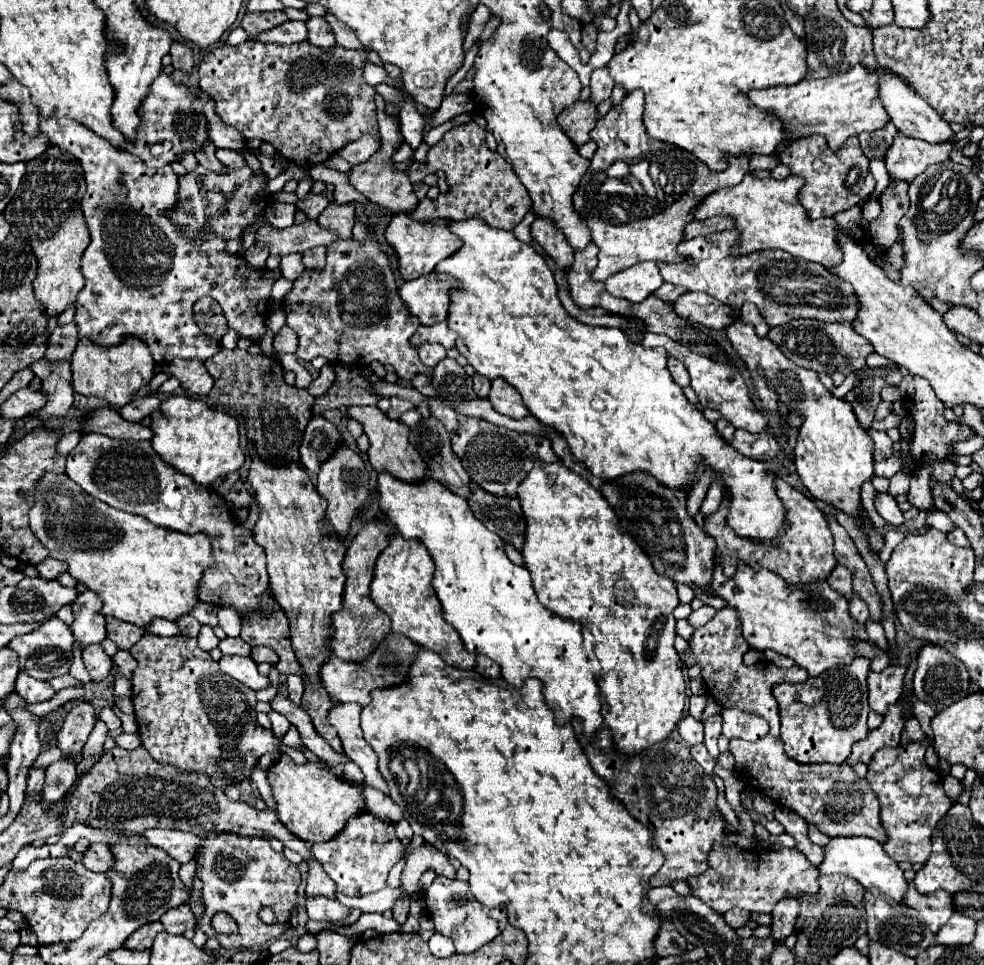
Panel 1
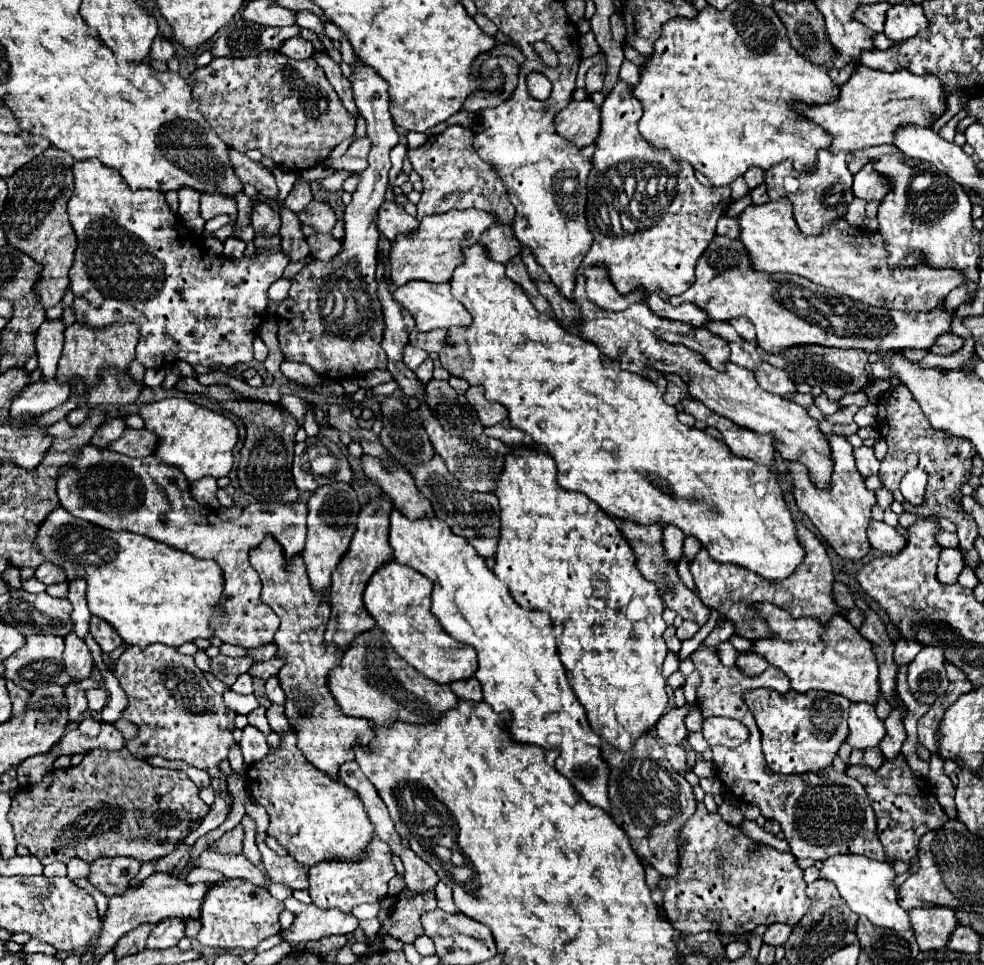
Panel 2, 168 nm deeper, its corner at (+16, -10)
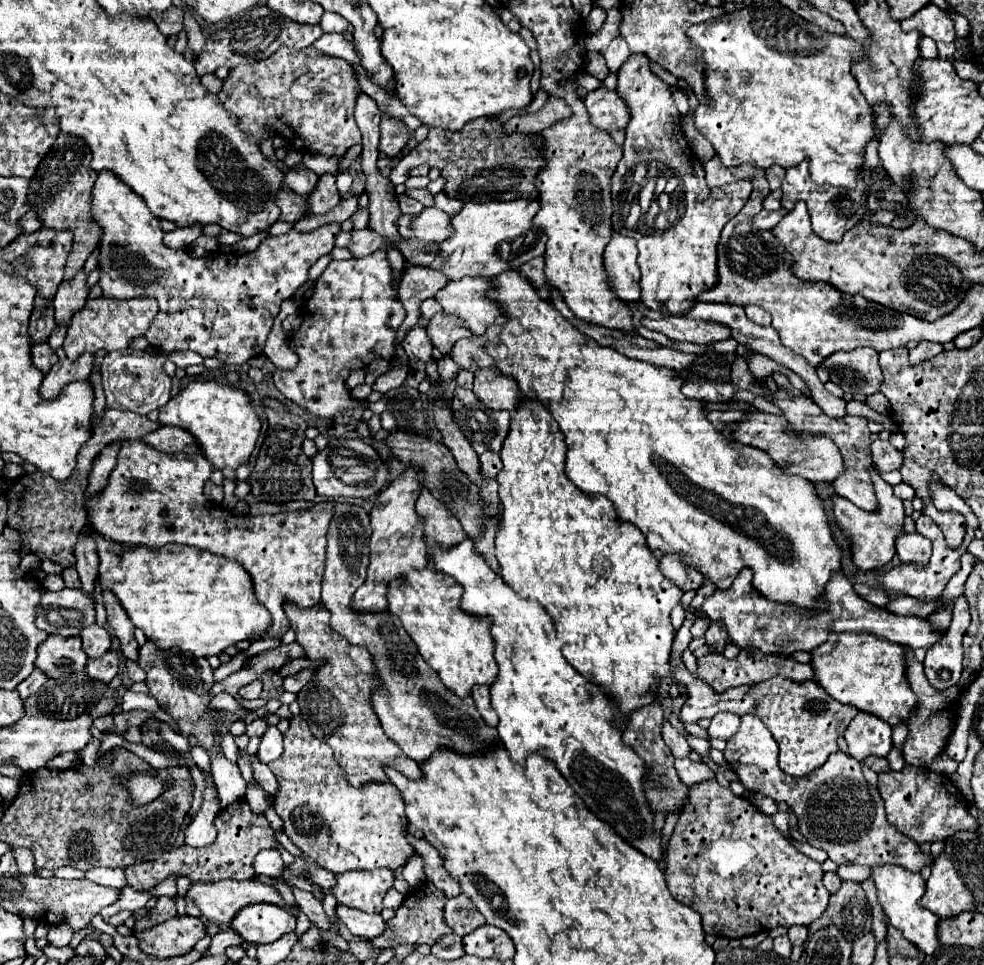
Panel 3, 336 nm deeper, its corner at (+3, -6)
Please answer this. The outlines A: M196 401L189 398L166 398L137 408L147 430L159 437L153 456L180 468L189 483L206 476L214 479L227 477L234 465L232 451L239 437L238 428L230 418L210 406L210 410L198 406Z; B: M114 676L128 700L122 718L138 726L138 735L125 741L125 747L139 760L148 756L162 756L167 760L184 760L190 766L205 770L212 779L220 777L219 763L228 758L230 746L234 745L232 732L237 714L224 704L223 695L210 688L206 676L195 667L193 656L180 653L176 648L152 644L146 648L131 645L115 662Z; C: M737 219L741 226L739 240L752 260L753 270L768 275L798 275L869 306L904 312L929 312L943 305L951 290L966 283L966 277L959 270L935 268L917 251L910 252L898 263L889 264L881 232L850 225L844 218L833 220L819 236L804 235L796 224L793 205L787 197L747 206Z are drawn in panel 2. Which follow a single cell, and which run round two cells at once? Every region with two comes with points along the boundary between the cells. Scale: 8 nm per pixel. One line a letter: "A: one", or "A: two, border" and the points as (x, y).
A: one
B: one
C: one

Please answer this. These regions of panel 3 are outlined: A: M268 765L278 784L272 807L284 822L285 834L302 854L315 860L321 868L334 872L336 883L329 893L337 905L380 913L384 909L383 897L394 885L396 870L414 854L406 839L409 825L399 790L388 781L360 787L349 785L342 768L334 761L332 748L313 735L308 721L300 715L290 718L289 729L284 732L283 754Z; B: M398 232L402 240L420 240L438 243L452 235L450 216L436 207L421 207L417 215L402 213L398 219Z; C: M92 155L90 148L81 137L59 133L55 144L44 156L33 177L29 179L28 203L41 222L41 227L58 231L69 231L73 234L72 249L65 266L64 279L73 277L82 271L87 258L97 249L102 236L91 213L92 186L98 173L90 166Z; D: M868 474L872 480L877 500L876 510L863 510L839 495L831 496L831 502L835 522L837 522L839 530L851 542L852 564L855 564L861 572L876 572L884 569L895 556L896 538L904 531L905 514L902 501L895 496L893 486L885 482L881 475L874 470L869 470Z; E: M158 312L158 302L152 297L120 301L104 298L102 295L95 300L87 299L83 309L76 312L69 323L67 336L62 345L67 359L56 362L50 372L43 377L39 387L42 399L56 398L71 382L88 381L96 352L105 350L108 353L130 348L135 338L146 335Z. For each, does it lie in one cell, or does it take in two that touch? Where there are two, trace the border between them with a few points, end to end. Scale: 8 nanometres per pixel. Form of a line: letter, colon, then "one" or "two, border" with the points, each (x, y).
A: two, border (395, 871), (383, 866), (374, 867), (371, 870), (347, 870), (335, 875)
B: one
C: one
D: one
E: two, border (93, 355), (85, 351), (74, 360), (67, 359)

